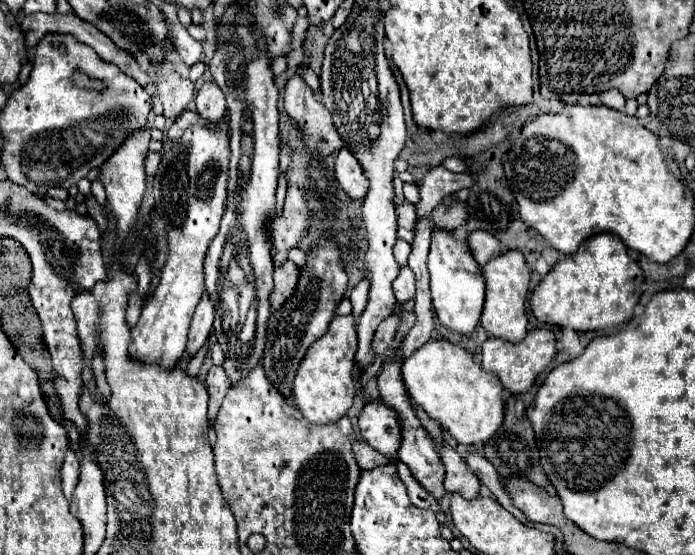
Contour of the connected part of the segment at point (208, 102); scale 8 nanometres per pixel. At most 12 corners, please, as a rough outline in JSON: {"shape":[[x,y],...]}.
{"shape":[[202,82],[196,110],[206,120],[226,116],[224,92],[216,82]]}

